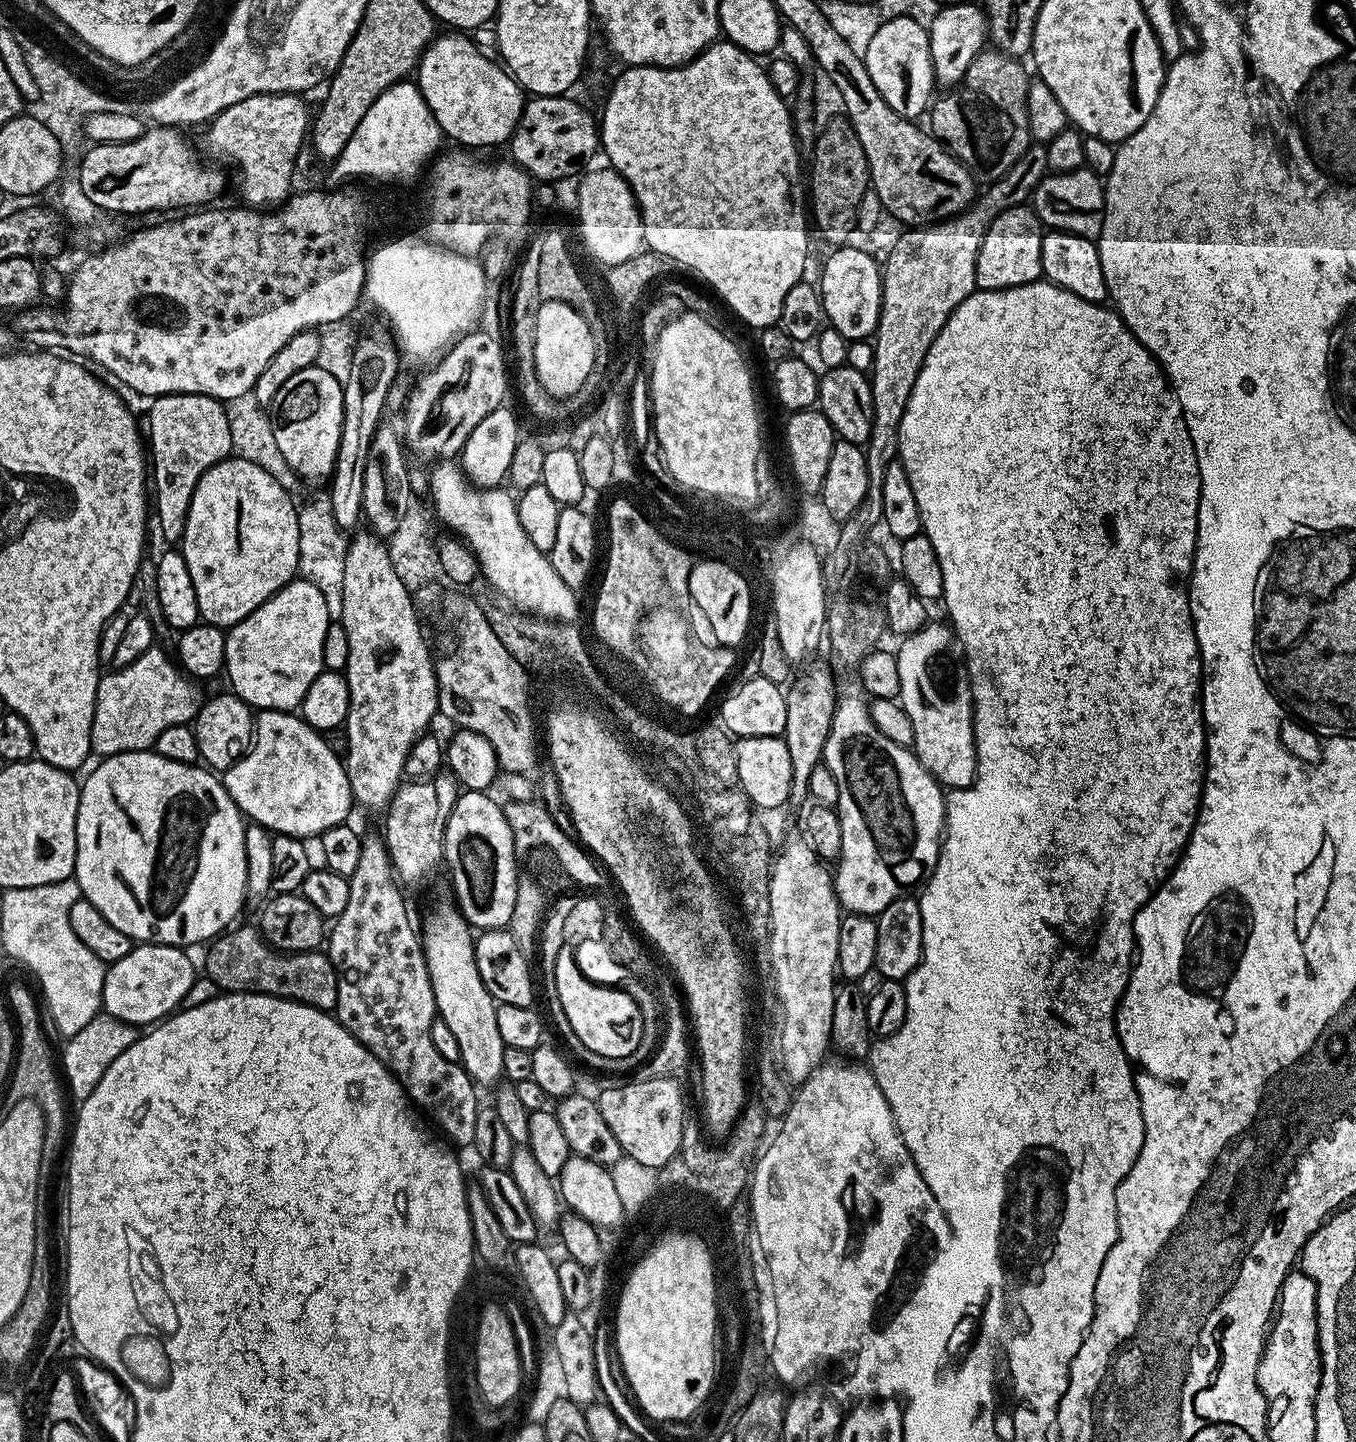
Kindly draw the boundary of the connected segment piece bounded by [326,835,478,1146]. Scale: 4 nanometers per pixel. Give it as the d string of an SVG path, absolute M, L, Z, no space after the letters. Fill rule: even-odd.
M365 835L363 841L358 866L354 874L348 877L350 898L346 901L346 910L342 910L342 914L335 917L333 924L336 925L333 928L331 925L326 936L326 954L332 959L338 978L338 1002L334 1015L347 1032L354 1034L354 1038L358 1038L358 1042L362 1042L362 1046L366 1046L366 1050L374 1054L374 1058L378 1058L390 1069L396 1081L408 1093L408 1099L437 1129L440 1127L445 1132L443 1135L453 1145L472 1146L478 1109L477 1085L457 1061L442 1058L442 1054L438 1054L434 1047L432 1024L438 1018L438 1013L421 937L417 929L416 932L412 929L408 906L404 902L403 894L400 893L402 885L392 869L392 859L387 845L379 835Z

